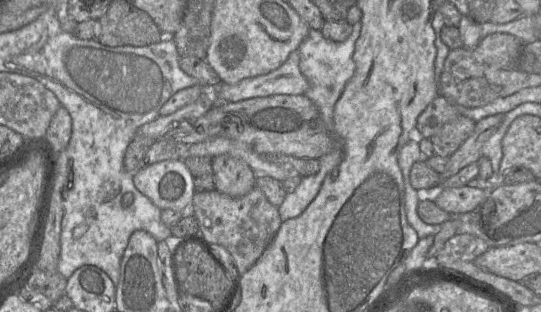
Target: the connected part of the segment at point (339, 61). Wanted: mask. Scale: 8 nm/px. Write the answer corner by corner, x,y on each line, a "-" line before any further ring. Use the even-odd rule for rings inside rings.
361,23
352,25
352,32
343,42
334,42
326,39
320,30
310,29
308,35
298,47
299,67
307,79
309,87
304,93
319,109
329,133
334,133
333,111
334,106
341,96
345,85
355,72
353,53
355,43
360,36

